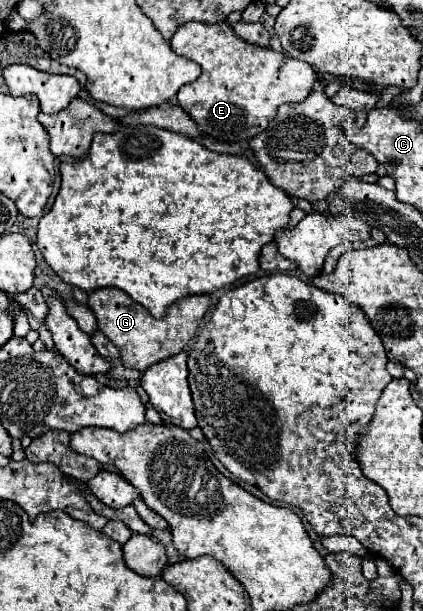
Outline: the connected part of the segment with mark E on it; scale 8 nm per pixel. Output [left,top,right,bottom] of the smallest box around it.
[171,22,315,142]

